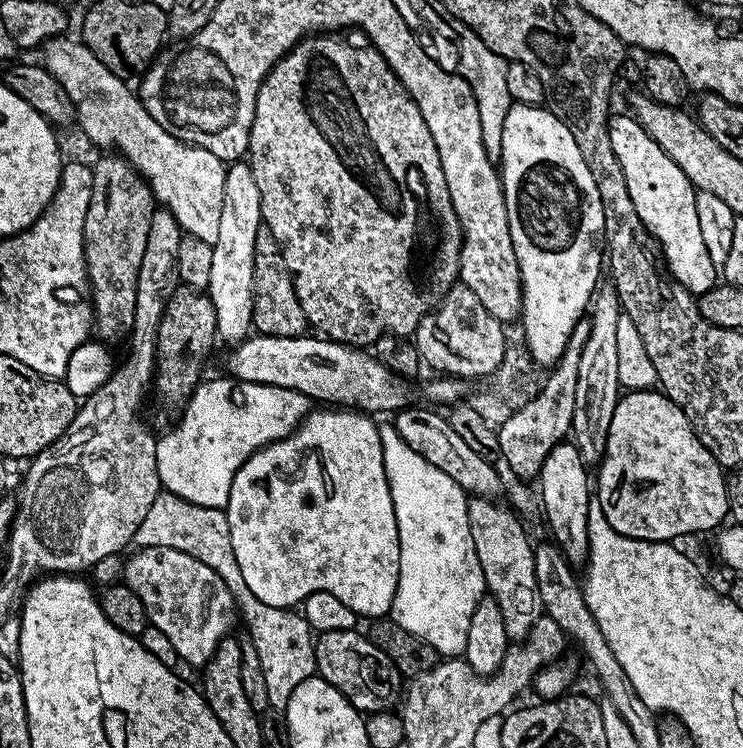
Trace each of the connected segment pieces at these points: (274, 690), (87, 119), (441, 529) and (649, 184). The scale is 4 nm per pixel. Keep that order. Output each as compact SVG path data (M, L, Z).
M161 491L150 510L142 518L135 531L135 547L180 550L198 558L210 567L224 582L236 600L241 619L250 620L250 638L259 650L265 675L269 707L284 711L289 704L295 686L306 681L316 672L316 648L314 634L304 616L295 609L268 606L252 595L238 567L238 560L231 545L227 511L216 507L198 506L186 502L172 492Z
M67 35L57 36L43 45L42 63L48 69L54 78L66 90L70 102L76 108L75 123L80 124L84 131L84 136L92 144L104 148L100 150L115 150L125 160L129 160L144 177L144 180L150 186L153 196L163 207L174 214L174 218L180 224L181 229L187 235L202 238L202 242L213 244L218 242L218 222L222 215L222 190L224 189L224 174L226 171L225 161L219 160L210 150L202 150L193 144L182 142L174 138L154 118L150 118L150 110L140 101L139 95L127 88L125 81L116 76L98 58L90 49L88 49L79 39L68 40Z
M381 423L379 429L382 458L400 539L400 577L392 603L391 619L402 626L402 630L410 630L410 634L434 646L441 657L459 657L466 646L466 634L470 630L470 618L474 618L476 603L486 596L482 566L474 550L474 538L470 538L469 497L458 486L458 482L450 478L450 474L442 474L442 470L438 470L438 466L430 466L422 454L414 454L414 450L410 450L410 446L406 446L406 442L402 442L396 433L395 423Z
M631 114L613 115L608 125L610 143L614 146L614 154L618 154L618 162L622 162L622 174L626 174L626 186L630 190L630 198L634 201L635 208L638 209L638 218L642 218L649 236L656 241L667 271L672 279L686 286L694 294L710 290L718 282L718 265L710 262L710 253L702 243L702 230L698 227L698 210L695 209L697 189L693 188L686 174L682 174L674 158L670 158L670 154L666 154L662 146L658 146L658 142L654 142L654 138L650 138L650 134L642 130L642 126Z

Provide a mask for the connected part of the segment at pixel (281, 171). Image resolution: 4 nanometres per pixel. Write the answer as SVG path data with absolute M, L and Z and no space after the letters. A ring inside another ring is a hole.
M343 35L306 36L268 71L268 76L260 83L256 95L256 109L254 122L250 126L246 163L254 170L258 192L262 194L263 227L268 228L270 234L274 234L274 238L280 244L280 252L284 256L286 266L292 272L294 290L298 294L298 302L302 302L302 310L309 325L321 337L337 340L340 344L350 344L354 348L367 349L375 345L379 336L385 334L401 338L411 337L422 322L422 318L426 318L432 313L433 308L444 301L436 292L449 292L460 279L460 255L464 235L458 222L458 214L454 214L454 202L450 198L450 186L446 186L446 174L442 174L442 158L438 154L438 146L434 146L434 138L430 135L430 126L426 126L426 118L422 118L422 110L418 110L414 98L410 98L410 94L377 48L371 46L363 48L362 45L351 44L340 36ZM410 246L442 246L440 258L436 262L436 274L432 280L434 294L414 292L412 286L408 284L406 266Z

